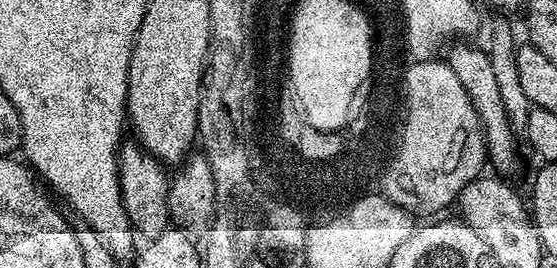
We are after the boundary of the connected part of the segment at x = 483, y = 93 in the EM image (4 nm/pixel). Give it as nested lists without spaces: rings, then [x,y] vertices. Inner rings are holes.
[[[460,40],[447,47],[446,61],[448,67],[462,80],[462,88],[470,96],[474,108],[480,117],[480,123],[484,126],[484,149],[487,161],[493,166],[495,173],[500,176],[509,176],[520,166],[520,150],[516,147],[517,131],[512,129],[510,120],[507,119],[506,109],[502,104],[501,95],[498,92],[497,79],[494,77],[493,65],[487,49],[479,50],[476,46],[467,46],[467,41]]]

